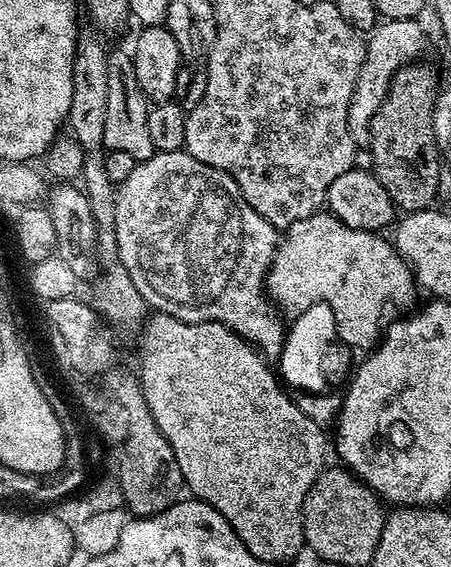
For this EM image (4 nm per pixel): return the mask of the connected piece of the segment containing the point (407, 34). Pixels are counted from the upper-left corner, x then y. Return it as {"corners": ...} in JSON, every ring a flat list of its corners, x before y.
{"corners":[[419,18,414,19,384,19,377,22,367,36,366,57,362,61,362,69,358,73,358,81,354,85,354,93,350,97,350,109,346,113,346,125,350,129,350,137,354,137,357,148,364,149,372,142,370,125,374,113,382,105,388,92,388,86,396,76,399,67,411,63,428,39,424,36,424,27]]}

